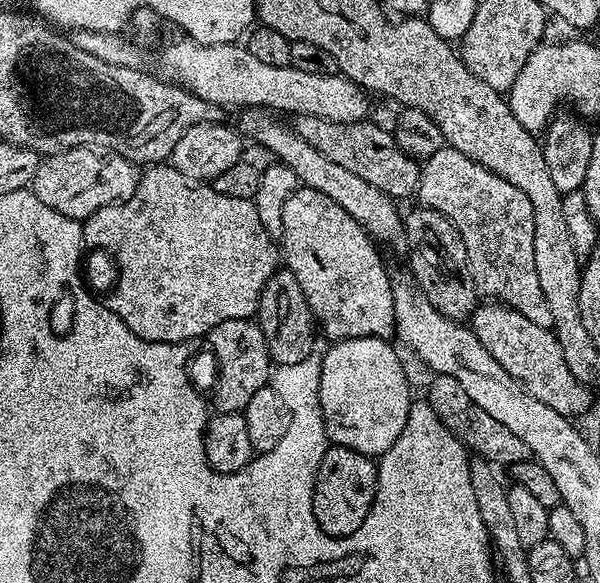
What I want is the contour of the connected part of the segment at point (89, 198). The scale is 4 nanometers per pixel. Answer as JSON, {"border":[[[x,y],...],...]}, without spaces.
{"border":[[[80,146],[50,154],[42,160],[31,189],[39,200],[43,200],[43,204],[47,204],[47,208],[55,208],[55,212],[68,218],[84,220],[99,212],[99,208],[130,198],[137,187],[138,177],[138,163],[119,156],[113,150]]]}

